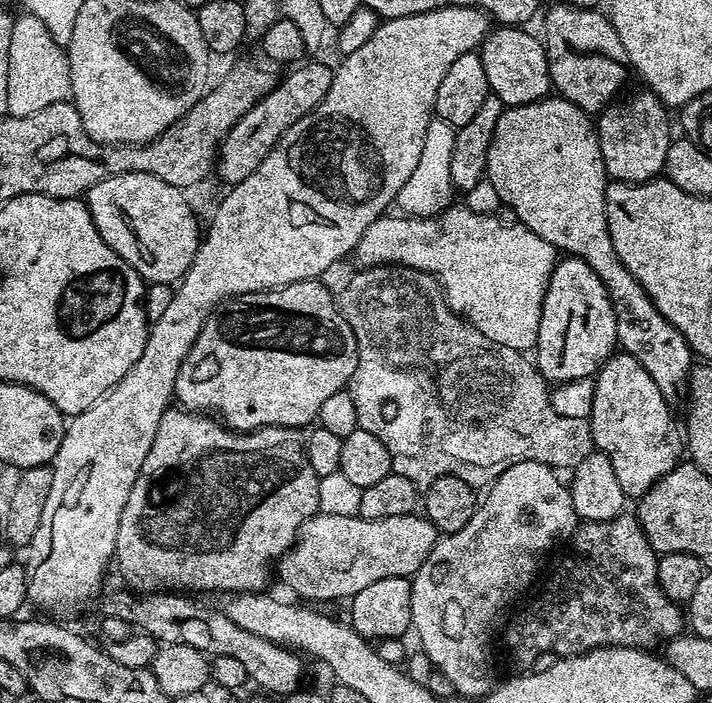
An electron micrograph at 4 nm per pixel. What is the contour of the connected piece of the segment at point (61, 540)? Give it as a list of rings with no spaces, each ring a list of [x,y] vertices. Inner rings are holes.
[[[450,6],[449,8],[436,8],[433,12],[423,12],[422,14],[410,14],[402,18],[384,20],[377,23],[374,34],[366,46],[358,46],[358,50],[347,53],[343,57],[344,61],[337,67],[332,74],[330,90],[326,90],[326,98],[310,110],[262,158],[262,163],[250,178],[242,182],[231,185],[227,189],[228,193],[224,196],[224,201],[217,208],[212,216],[212,225],[207,225],[200,241],[200,248],[196,252],[194,262],[189,266],[188,273],[184,279],[179,281],[178,287],[172,293],[170,306],[166,306],[166,314],[162,314],[160,320],[151,321],[148,329],[148,341],[142,350],[142,358],[130,366],[130,370],[112,389],[105,394],[94,406],[90,406],[85,412],[80,412],[77,416],[71,417],[67,421],[62,438],[62,446],[58,446],[58,454],[52,461],[50,467],[54,474],[54,482],[50,486],[50,498],[46,498],[46,513],[50,514],[48,528],[48,553],[40,560],[36,572],[40,575],[40,604],[44,608],[76,608],[79,604],[84,604],[87,600],[92,600],[100,592],[100,583],[104,580],[104,571],[108,568],[110,561],[116,554],[116,543],[118,542],[118,528],[122,518],[122,510],[130,498],[130,492],[134,482],[140,476],[142,462],[146,462],[146,456],[150,454],[154,438],[158,434],[158,428],[162,422],[165,412],[168,411],[174,400],[176,390],[176,379],[178,370],[182,362],[190,354],[198,334],[204,328],[204,324],[210,317],[227,301],[229,298],[245,296],[251,292],[266,292],[273,288],[285,288],[287,284],[302,282],[303,280],[314,280],[323,277],[323,272],[327,268],[332,268],[343,256],[347,257],[356,243],[366,234],[366,226],[374,222],[379,216],[385,215],[393,207],[398,190],[406,186],[406,181],[410,174],[414,174],[414,169],[418,167],[418,157],[422,154],[422,141],[426,138],[426,126],[434,118],[436,111],[436,99],[438,98],[438,86],[442,83],[442,77],[446,70],[450,70],[451,64],[462,58],[462,54],[476,52],[480,45],[484,43],[490,31],[490,17],[481,8],[467,8],[466,6]]]

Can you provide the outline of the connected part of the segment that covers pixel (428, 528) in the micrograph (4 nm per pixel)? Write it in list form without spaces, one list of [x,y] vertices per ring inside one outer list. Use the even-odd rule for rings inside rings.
[[[320,512],[304,523],[292,549],[285,556],[280,557],[278,561],[280,580],[290,591],[297,592],[301,596],[297,597],[304,602],[344,599],[347,601],[362,590],[366,590],[366,586],[371,586],[373,582],[382,582],[382,578],[395,576],[411,578],[420,569],[422,562],[426,562],[437,539],[438,533],[434,525],[420,514],[363,520],[359,514],[343,516]]]

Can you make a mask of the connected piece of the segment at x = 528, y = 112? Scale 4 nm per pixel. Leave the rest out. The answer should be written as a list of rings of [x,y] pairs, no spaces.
[[[552,94],[543,100],[522,106],[505,107],[490,142],[486,178],[492,183],[494,190],[498,190],[501,205],[505,209],[512,208],[516,215],[513,217],[519,223],[538,234],[538,238],[542,238],[550,247],[569,256],[578,256],[594,269],[615,306],[615,328],[619,347],[631,354],[650,374],[650,378],[657,383],[658,390],[670,406],[677,406],[678,403],[681,405],[687,397],[694,354],[681,332],[662,317],[653,300],[646,294],[645,288],[626,270],[625,264],[614,250],[609,224],[606,222],[605,190],[608,175],[593,117],[559,94]]]

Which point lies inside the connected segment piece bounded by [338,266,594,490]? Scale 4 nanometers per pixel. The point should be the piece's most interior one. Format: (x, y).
(445, 400)

